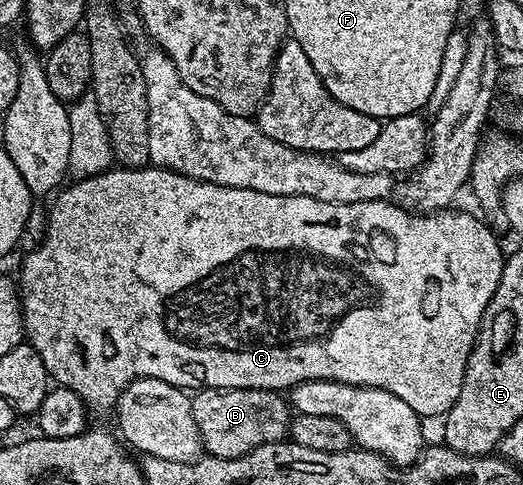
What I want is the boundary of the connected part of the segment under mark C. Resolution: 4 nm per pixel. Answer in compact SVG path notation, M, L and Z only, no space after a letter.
M152 164L142 169L109 168L104 173L82 177L77 180L74 186L67 186L56 195L56 198L58 197L57 203L54 204L53 211L49 214L49 227L45 230L45 243L38 250L31 251L26 256L25 263L22 266L20 263L19 295L21 309L24 311L24 333L27 335L27 342L42 357L48 377L58 387L74 390L79 397L84 399L88 409L93 412L95 410L112 411L117 405L117 395L122 394L126 386L136 378L158 378L167 384L188 388L193 392L202 388L247 388L248 390L285 392L301 382L335 381L342 382L345 385L386 389L387 392L399 396L404 403L409 404L415 413L420 416L426 416L426 414L444 415L446 411L451 409L460 392L461 382L464 380L465 366L469 362L473 333L475 333L475 328L479 326L481 317L484 315L482 305L489 299L491 287L500 278L506 260L506 255L501 254L501 246L497 243L498 235L481 218L479 220L475 215L464 214L461 210L455 210L456 208L439 210L437 213L414 213L403 209L403 207L394 206L389 200L339 204L338 202L315 200L311 196L303 196L302 194L268 194L267 192L255 192L254 190L240 190L239 188L227 188L210 182L196 182L193 178L177 174L173 170L160 169Z

